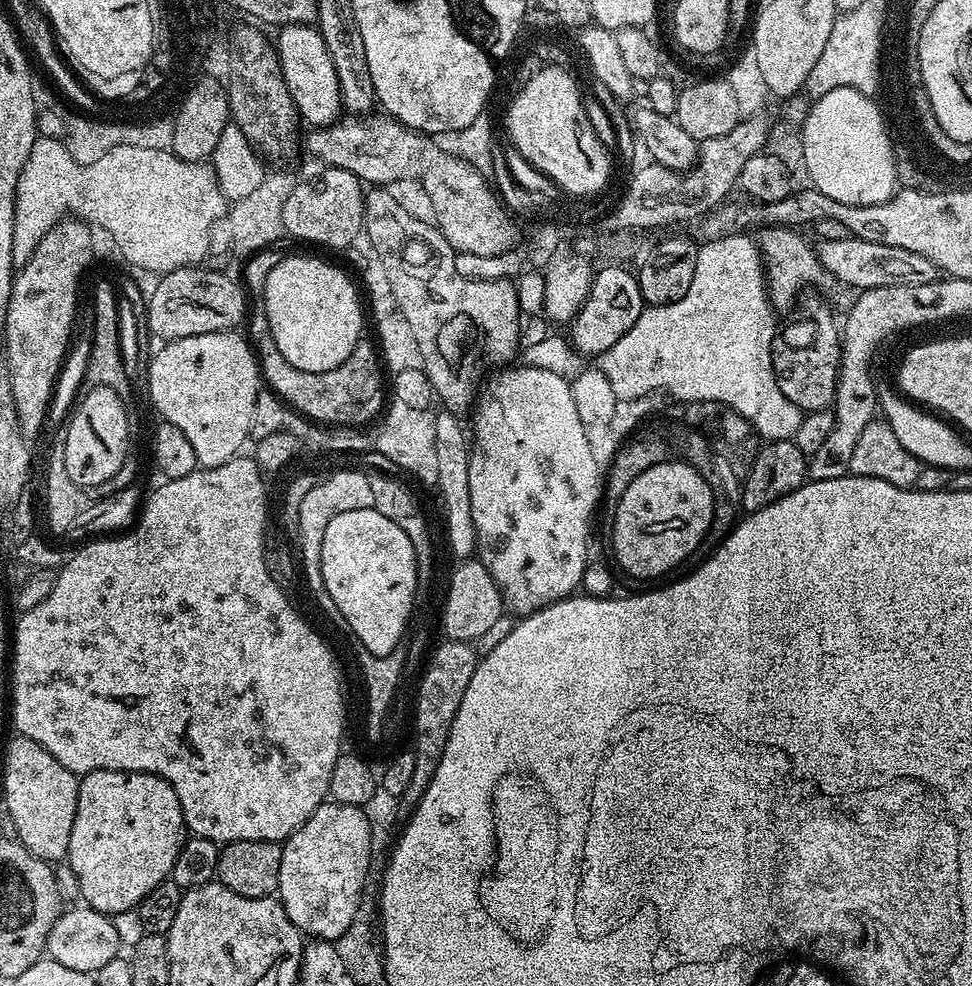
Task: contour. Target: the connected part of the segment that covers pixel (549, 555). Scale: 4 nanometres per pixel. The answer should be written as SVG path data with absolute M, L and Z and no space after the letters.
M504 366L497 376L489 375L483 381L471 409L472 428L470 424L470 514L474 514L474 530L476 531L476 552L478 559L493 576L498 590L501 592L503 607L510 613L517 612L517 617L529 616L531 612L542 610L559 600L565 600L581 587L584 569L590 563L588 556L588 523L592 520L592 511L597 511L602 500L602 464L596 459L592 447L586 442L586 434L582 422L578 418L578 406L572 397L571 383L565 377L558 376L550 370L538 370L527 366Z

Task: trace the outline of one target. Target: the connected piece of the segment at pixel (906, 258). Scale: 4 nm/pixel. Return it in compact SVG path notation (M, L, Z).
M857 236L820 240L815 245L816 256L829 277L833 276L840 284L849 284L855 290L865 288L885 288L886 286L918 286L941 279L940 269L914 254L914 250L902 250L902 246L886 246L882 242L866 242Z

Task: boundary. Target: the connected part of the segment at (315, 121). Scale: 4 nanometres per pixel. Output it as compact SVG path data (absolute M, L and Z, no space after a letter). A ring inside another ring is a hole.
M285 24L274 36L274 45L280 56L281 72L286 86L293 96L299 119L313 129L327 128L342 116L338 74L334 74L334 62L322 42L320 29L311 24Z

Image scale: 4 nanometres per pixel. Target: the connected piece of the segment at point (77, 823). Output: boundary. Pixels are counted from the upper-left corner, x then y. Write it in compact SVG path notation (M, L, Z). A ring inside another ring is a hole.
M94 770L83 773L78 790L78 810L74 814L74 830L70 830L67 867L74 870L80 887L79 899L87 907L115 918L123 912L139 909L142 898L172 874L178 850L186 839L184 815L174 794L174 786L149 772Z

